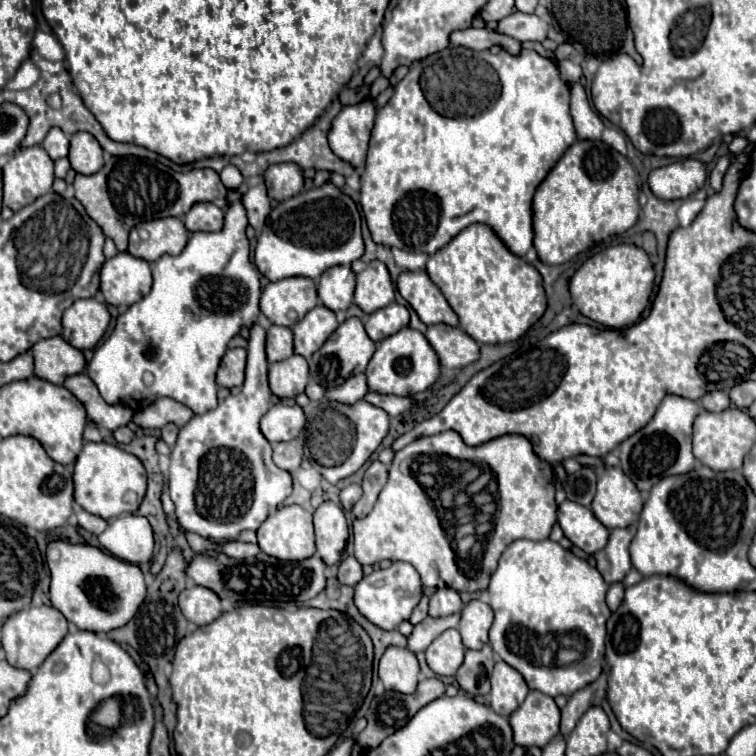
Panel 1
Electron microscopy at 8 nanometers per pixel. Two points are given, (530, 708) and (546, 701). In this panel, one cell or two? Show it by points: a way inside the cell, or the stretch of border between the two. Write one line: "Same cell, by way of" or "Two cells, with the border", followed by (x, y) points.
Same cell, by way of (534, 696)

